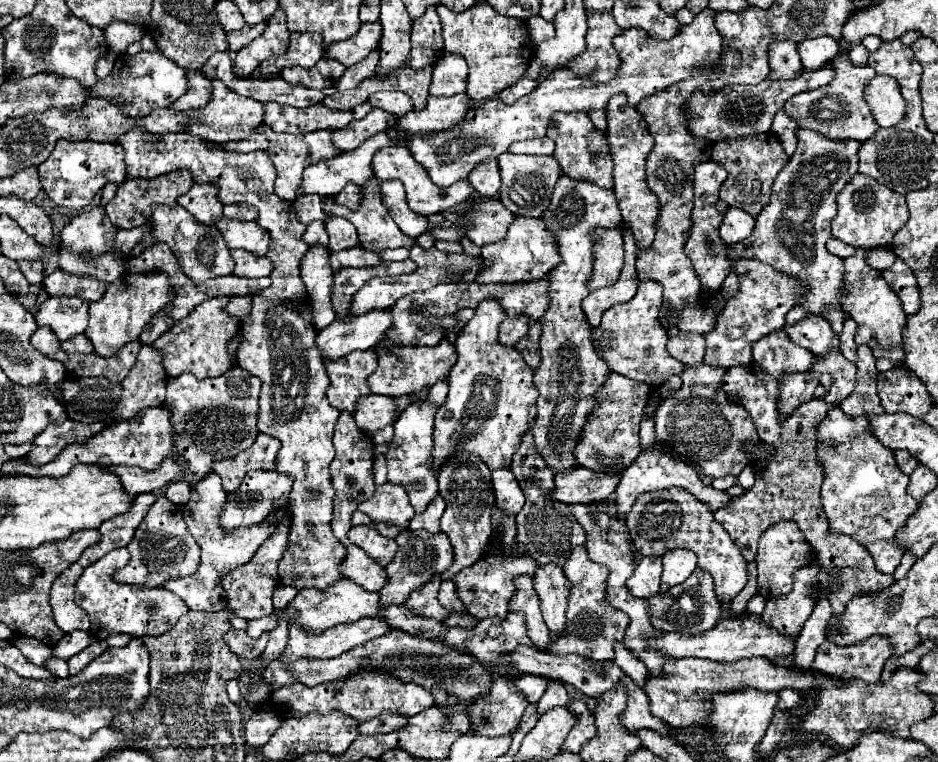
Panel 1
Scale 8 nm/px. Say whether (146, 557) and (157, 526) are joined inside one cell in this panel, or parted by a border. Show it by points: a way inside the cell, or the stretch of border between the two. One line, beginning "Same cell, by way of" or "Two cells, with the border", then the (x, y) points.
Same cell, by way of (158, 544)

